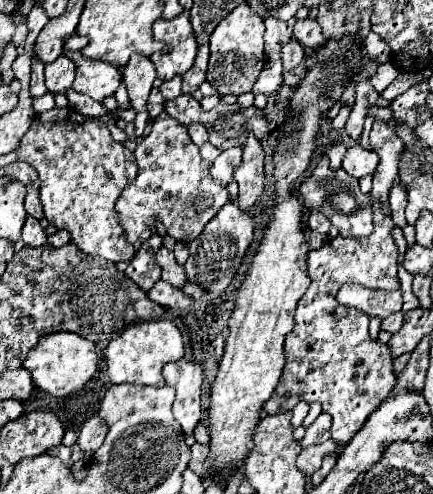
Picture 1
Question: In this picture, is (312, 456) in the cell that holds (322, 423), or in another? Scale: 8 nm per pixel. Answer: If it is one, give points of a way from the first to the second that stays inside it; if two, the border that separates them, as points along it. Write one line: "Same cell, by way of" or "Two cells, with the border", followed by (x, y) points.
Two cells, with the border (302, 448), (307, 448), (313, 445), (325, 443), (325, 441), (328, 441), (332, 438)

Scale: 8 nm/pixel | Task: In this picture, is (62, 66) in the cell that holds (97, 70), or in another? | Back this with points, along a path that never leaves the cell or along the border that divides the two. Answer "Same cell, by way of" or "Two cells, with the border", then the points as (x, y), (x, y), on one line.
Two cells, with the border (62, 54), (69, 57), (69, 59), (72, 59), (74, 61), (74, 66), (76, 67), (76, 75), (74, 76), (72, 87)

